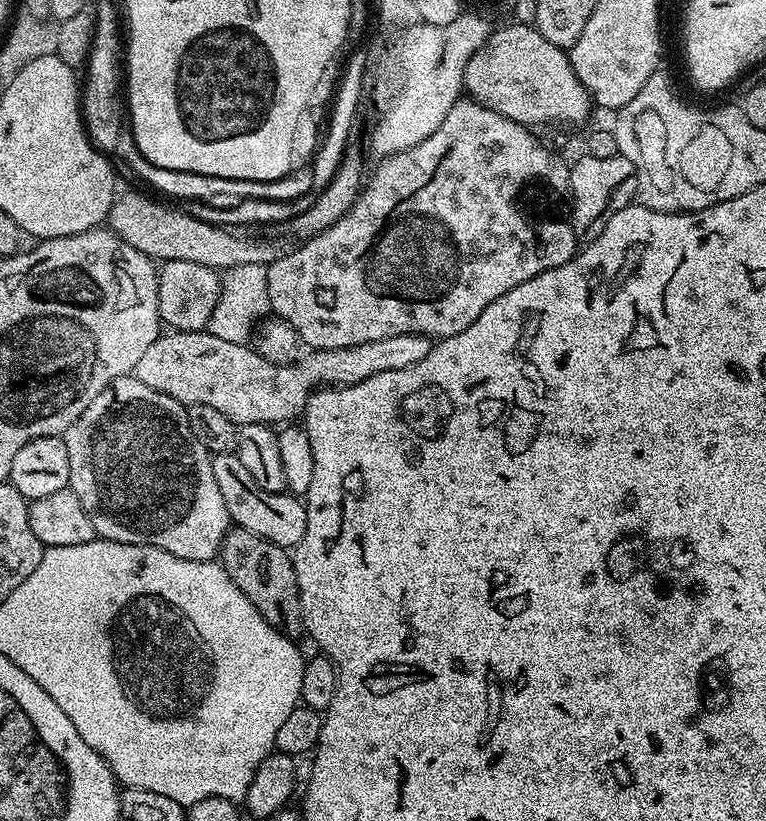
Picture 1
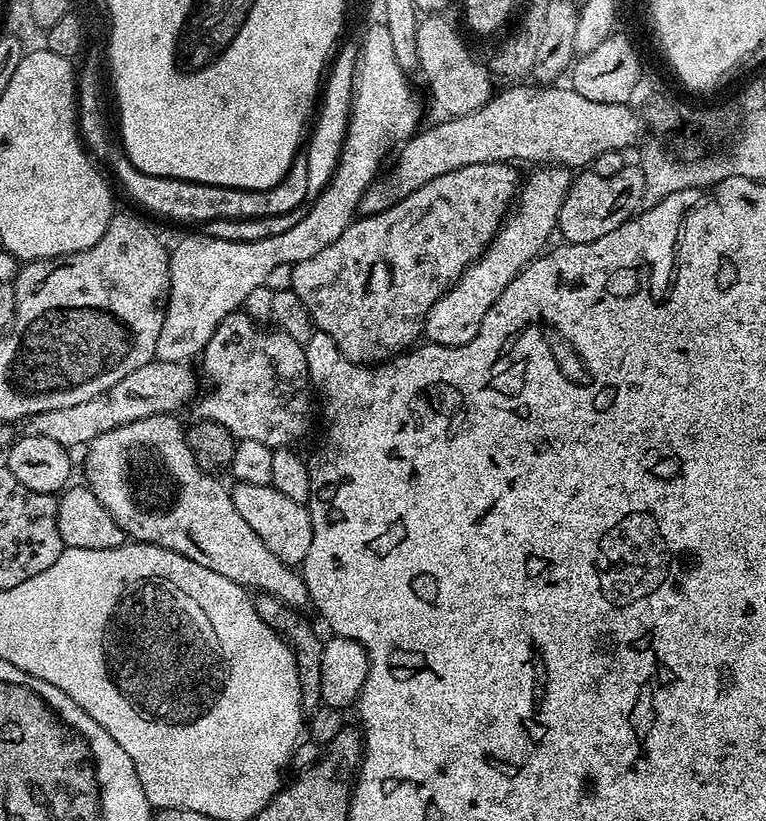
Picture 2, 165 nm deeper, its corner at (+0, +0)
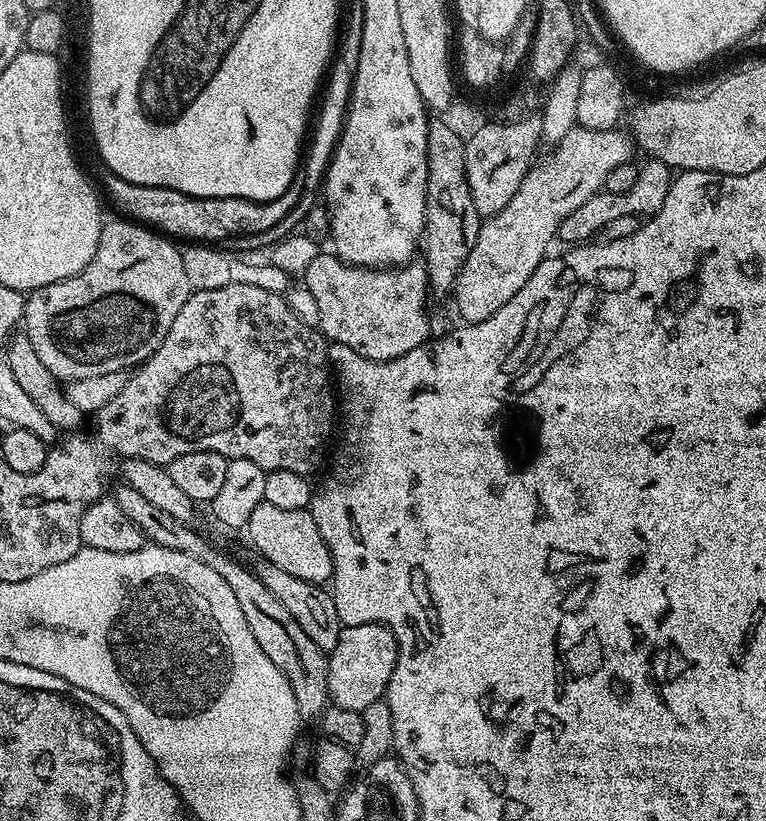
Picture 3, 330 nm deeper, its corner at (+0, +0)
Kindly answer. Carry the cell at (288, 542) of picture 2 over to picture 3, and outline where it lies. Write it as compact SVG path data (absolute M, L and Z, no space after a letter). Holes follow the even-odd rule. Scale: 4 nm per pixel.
M259 504L254 514L250 514L246 535L249 542L260 551L259 555L278 566L278 570L286 570L286 574L294 574L294 578L302 578L317 586L327 585L331 581L330 550L318 530L318 522L314 522L308 508L281 510L279 506Z

